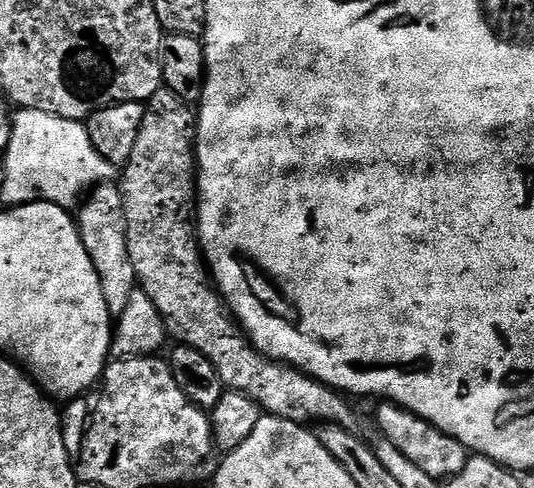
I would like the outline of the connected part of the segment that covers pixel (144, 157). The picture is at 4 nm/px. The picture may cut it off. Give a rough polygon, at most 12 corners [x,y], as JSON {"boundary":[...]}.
{"boundary":[[147,103],[119,177],[127,255],[176,344],[262,414],[353,429],[338,390],[264,357],[197,239],[195,117]]}

